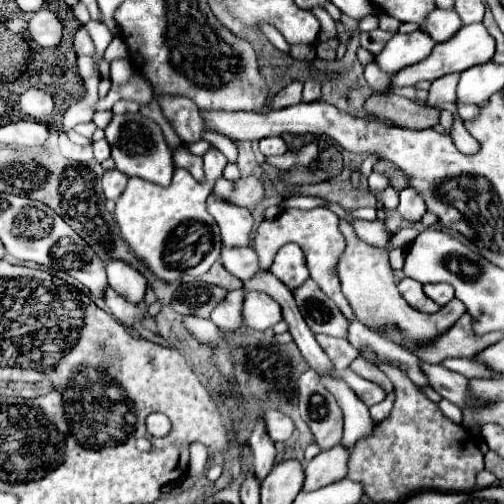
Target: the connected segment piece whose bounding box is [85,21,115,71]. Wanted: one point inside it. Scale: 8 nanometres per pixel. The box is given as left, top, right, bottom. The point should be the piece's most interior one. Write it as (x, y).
(101, 36)

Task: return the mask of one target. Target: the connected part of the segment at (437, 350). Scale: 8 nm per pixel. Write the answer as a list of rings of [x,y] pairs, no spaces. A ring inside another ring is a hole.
[[[465,313],[441,337],[437,337],[435,341],[431,341],[429,345],[419,347],[415,351],[415,355],[421,361],[427,361],[427,363],[441,363],[447,357],[467,357],[467,359],[473,359],[485,347],[497,343],[499,339],[503,339],[503,333],[487,333],[483,337],[477,337],[471,331],[471,315]]]

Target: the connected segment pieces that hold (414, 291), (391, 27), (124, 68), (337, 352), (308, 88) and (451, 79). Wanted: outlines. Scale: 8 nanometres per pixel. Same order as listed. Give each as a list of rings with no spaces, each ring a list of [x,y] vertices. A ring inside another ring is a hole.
[[[403,279],[399,283],[399,291],[403,295],[403,299],[413,305],[413,309],[423,311],[423,313],[437,313],[441,309],[441,305],[435,305],[431,299],[427,299],[427,295],[423,293],[423,285],[415,279]]]
[[[381,13],[379,16],[379,27],[388,32],[396,33],[401,25],[401,22],[397,19],[387,15],[386,13]]]
[[[125,59],[113,61],[111,63],[111,81],[119,83],[119,85],[127,83],[129,77],[133,77],[133,71],[135,71],[135,67],[131,65],[131,61],[125,61]]]
[[[317,335],[317,343],[323,347],[327,357],[333,361],[337,371],[347,369],[349,363],[359,355],[359,351],[353,345],[349,345],[345,339],[337,339],[337,337],[329,337],[329,335]]]
[[[309,79],[303,87],[303,103],[313,103],[321,99],[321,83],[317,79]]]
[[[445,75],[445,77],[441,77],[441,79],[435,79],[435,81],[431,83],[427,103],[429,103],[431,107],[441,105],[441,103],[455,103],[455,99],[457,99],[457,95],[455,95],[457,81],[459,81],[459,75]]]

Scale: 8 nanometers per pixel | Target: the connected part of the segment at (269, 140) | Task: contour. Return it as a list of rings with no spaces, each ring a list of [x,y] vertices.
[[[265,137],[259,141],[259,149],[265,157],[267,155],[283,155],[287,151],[287,145],[281,137]]]

